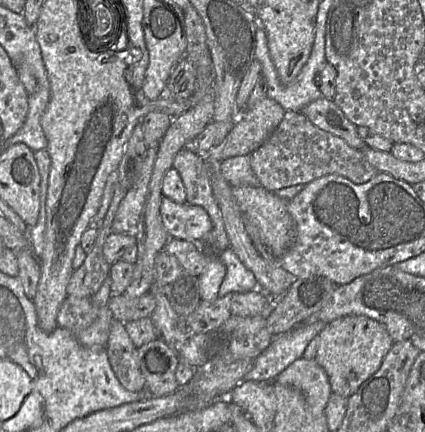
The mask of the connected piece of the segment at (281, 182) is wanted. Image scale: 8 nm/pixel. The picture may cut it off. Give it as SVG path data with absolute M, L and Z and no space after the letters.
M285 111L282 121L269 138L250 154L250 166L259 184L270 192L299 184L306 185L329 174L338 174L355 184L364 184L379 172L360 150L352 148L342 138L315 126L302 112L294 111Z

